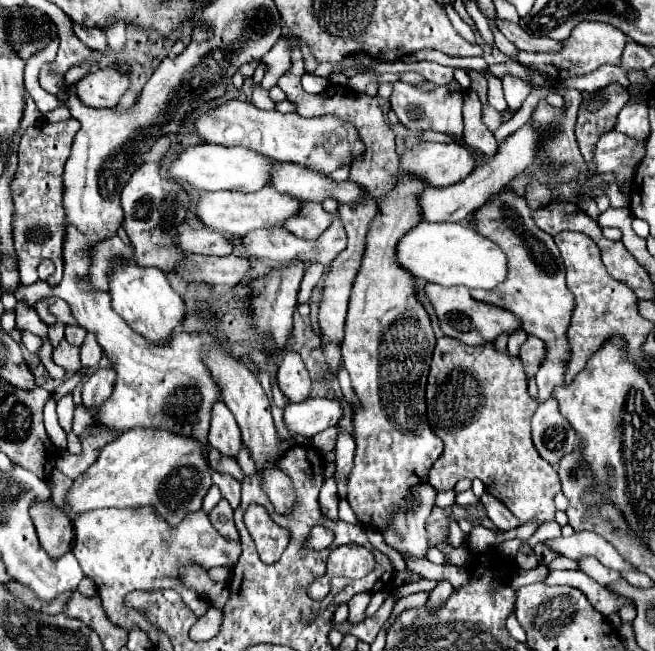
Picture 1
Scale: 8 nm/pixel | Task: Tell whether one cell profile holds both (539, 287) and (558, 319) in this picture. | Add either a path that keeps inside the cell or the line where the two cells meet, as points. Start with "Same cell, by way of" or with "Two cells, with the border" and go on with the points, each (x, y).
Same cell, by way of (544, 307)

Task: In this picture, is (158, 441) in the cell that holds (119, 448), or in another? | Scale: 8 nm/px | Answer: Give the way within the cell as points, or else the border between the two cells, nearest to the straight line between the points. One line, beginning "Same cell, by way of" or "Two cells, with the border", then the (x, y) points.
Same cell, by way of (139, 445)

